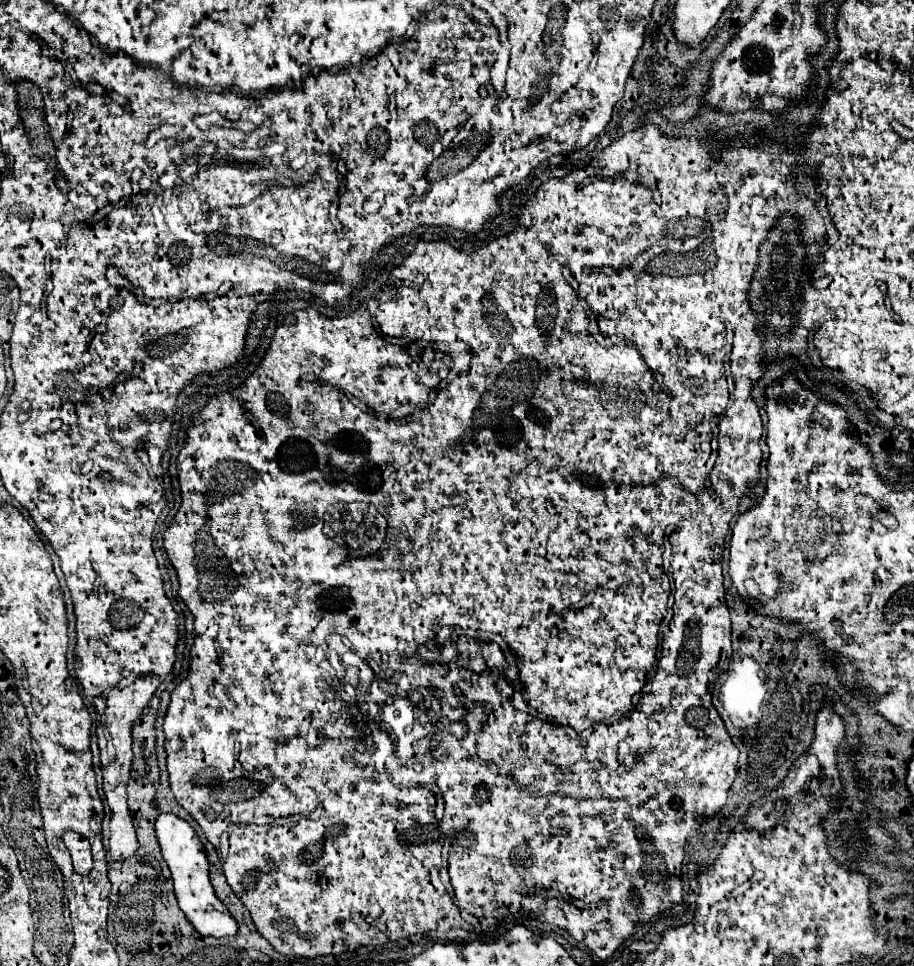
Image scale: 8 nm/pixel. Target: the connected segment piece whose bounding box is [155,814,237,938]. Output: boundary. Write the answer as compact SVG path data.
M159 814L159 818L155 820L155 834L157 834L163 860L171 870L177 904L185 912L191 926L201 936L213 936L213 938L233 936L237 932L237 922L231 918L225 904L215 896L215 890L209 882L209 862L203 844L193 832L193 828L185 820L177 818L175 814Z

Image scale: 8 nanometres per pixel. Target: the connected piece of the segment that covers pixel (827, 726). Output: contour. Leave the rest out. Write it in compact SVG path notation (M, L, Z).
M823 706L823 710L817 714L815 740L807 754L817 756L817 760L825 766L825 772L831 778L829 782L831 794L837 794L841 790L841 780L837 772L837 744L841 744L843 738L845 738L843 720L829 706Z

